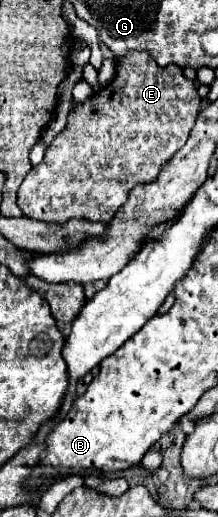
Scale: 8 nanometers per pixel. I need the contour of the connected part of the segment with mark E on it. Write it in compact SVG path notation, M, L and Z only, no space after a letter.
M131 50L125 56L115 58L115 68L117 76L113 82L103 86L85 102L73 102L65 130L59 132L47 148L43 162L31 168L25 176L17 194L17 204L25 216L49 224L65 224L73 218L109 222L125 204L129 192L137 186L155 182L163 166L185 144L201 110L201 98L195 82L185 78L177 64L157 66L155 58L143 50Z

